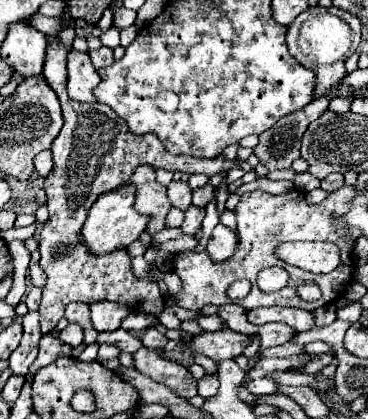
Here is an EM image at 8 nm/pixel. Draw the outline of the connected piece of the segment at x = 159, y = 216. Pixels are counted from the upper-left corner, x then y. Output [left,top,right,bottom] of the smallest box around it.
[125,165,171,235]

